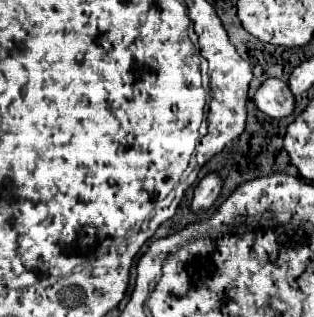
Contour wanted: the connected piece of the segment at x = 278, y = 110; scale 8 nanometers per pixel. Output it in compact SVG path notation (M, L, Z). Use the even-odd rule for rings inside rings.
M267 79L255 93L255 105L273 119L289 117L295 111L295 97L285 81Z

